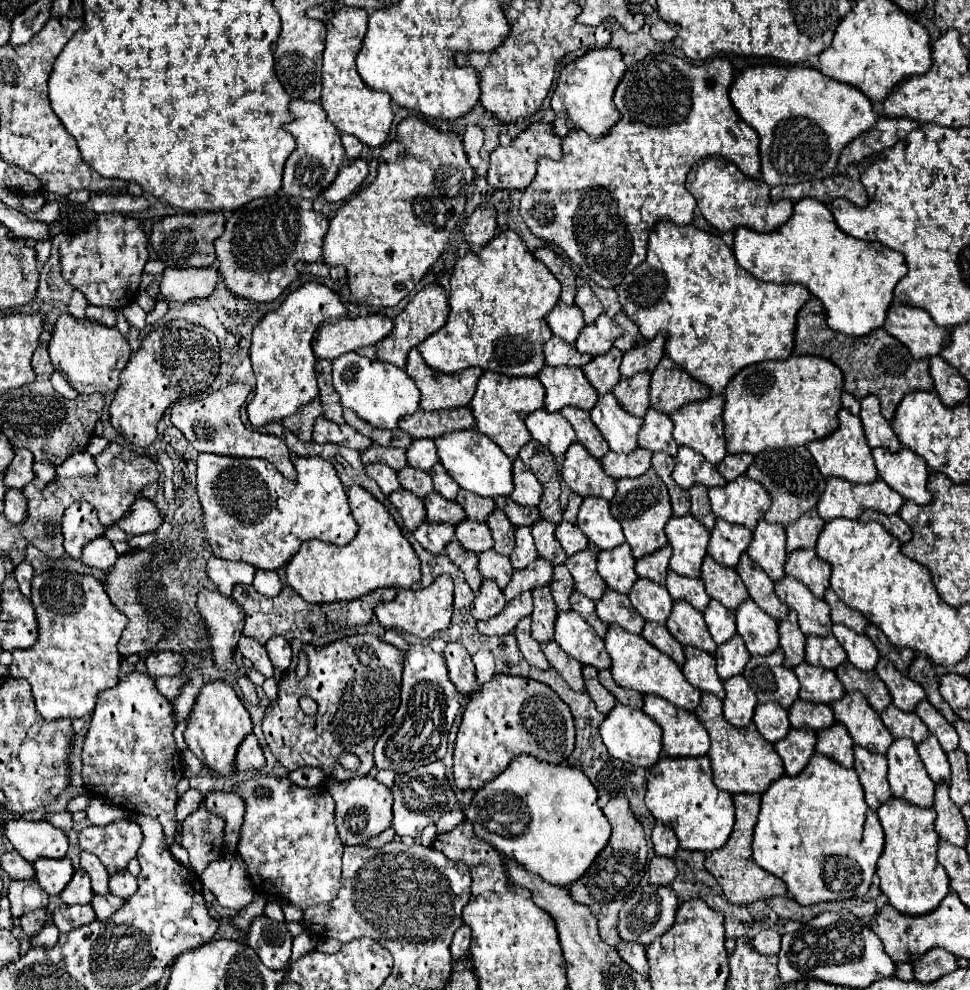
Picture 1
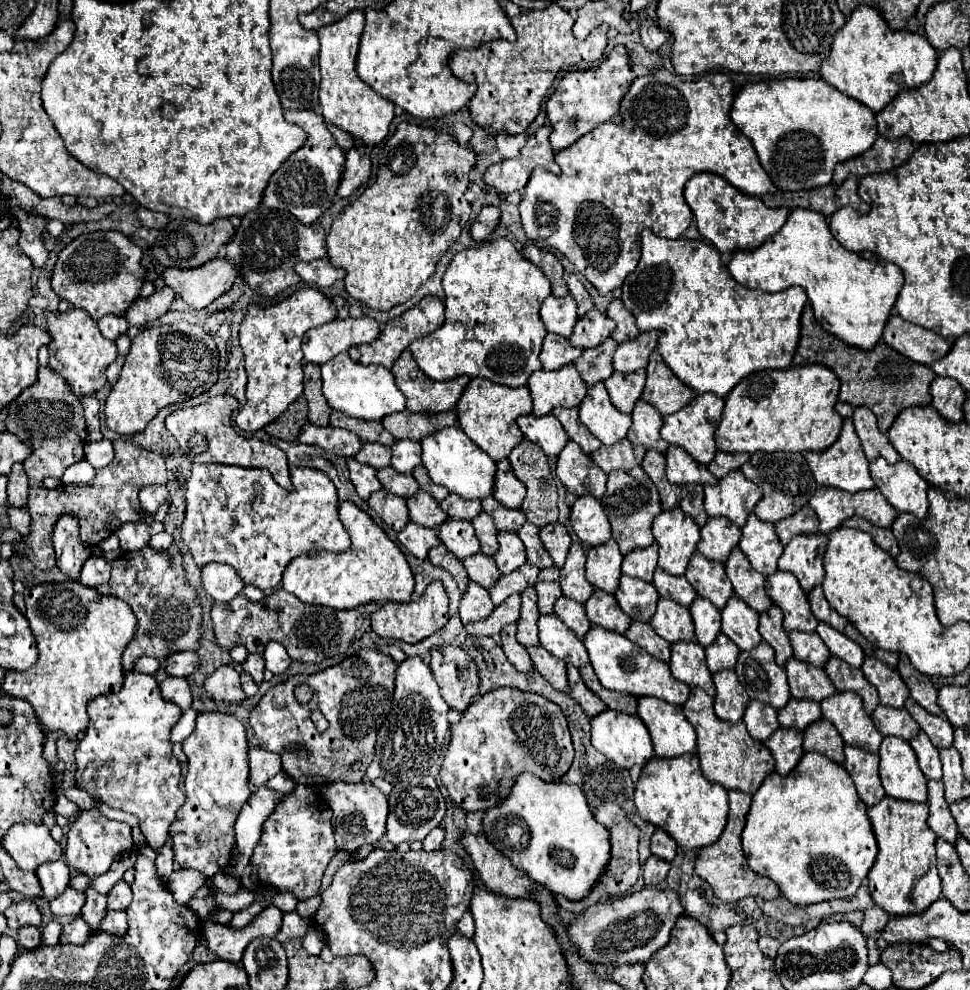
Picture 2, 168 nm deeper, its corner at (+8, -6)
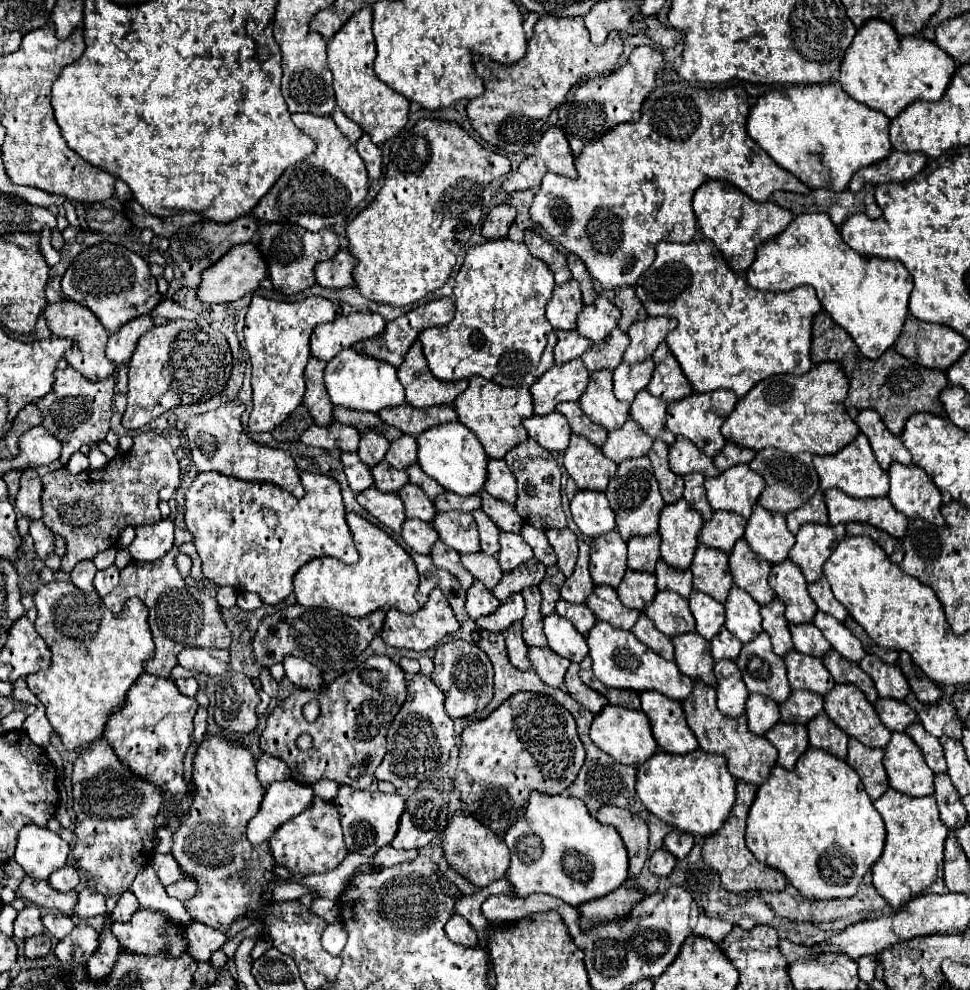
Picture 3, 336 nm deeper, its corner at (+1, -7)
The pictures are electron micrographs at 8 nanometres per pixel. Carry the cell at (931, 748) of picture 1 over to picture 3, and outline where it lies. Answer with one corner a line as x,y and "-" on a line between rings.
915,723
907,729
907,735
911,735
911,739
921,747
927,765
933,769
933,773
945,773
947,771
947,763
943,757
943,747
939,743
937,737
929,735
925,731
925,727
921,727
921,723

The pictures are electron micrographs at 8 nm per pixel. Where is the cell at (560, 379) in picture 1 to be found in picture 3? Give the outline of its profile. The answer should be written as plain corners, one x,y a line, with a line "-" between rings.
581,359
565,365
553,365
541,379
531,385
535,415
549,415
563,401
579,401
585,393
589,373

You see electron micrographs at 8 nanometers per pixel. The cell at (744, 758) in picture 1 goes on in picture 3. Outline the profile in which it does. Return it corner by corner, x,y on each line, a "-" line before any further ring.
697,679
693,693
683,701
683,709
687,715
687,723
699,741
699,747
707,753
723,755
727,761
729,773
737,781
753,783
757,787
767,781
773,765
777,765
777,749
765,737
753,735
747,727
745,717
737,717
737,719
725,717
715,705
715,689
713,687
709,687
709,685
701,683
701,679

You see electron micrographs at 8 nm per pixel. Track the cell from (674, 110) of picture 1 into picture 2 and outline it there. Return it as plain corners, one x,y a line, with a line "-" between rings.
668,70
636,78
626,98
622,100
622,122
600,124
594,134
582,136
572,146
556,154
560,176
546,168
536,168
520,200
520,216
524,232
530,240
562,252
578,272
596,286
604,296
622,286
624,278
638,266
640,260
640,232
650,228
656,236
676,240
692,222
690,206
684,200
684,184
700,172
718,174
728,180
742,194
764,196
778,188
760,166
756,150
730,120
734,100
734,84
724,72
704,74
698,80
682,80

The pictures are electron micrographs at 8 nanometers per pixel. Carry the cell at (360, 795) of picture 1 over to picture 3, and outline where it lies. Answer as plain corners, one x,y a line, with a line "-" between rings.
343,785
339,789
335,805
339,809
347,849
361,853
361,855
367,855
367,857
373,857
383,845
393,841
393,837
397,833
399,817
405,809
405,797
401,797
399,793
385,795
381,791
361,791
361,789
353,789
349,785

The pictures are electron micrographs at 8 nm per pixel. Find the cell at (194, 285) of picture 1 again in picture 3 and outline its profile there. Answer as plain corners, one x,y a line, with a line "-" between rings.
253,243
237,245
233,251
223,255
209,271
201,273
201,283
197,287
197,299
205,305
215,305
215,303
229,303
241,299
245,293
255,291
259,287
259,281
267,275
267,265
261,259
257,247

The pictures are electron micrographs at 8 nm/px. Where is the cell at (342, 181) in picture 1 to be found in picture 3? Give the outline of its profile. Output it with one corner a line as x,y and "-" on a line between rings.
363,133
363,137
357,141
357,151
367,165
369,179
371,181
379,179
379,175
381,175
381,149
369,139
367,133

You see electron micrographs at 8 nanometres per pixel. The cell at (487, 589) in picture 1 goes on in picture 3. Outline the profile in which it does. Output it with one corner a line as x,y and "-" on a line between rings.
475,581
471,589
467,589
467,601
465,601
465,611
467,615
475,621
483,615
489,615
493,613
501,603
497,601
497,597
481,583
481,581

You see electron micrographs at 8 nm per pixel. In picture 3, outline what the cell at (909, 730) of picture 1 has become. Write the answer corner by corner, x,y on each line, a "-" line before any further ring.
877,699
875,709
879,719
891,733
905,731
909,725
917,723
917,713
911,707
907,707
903,701
897,703
895,699

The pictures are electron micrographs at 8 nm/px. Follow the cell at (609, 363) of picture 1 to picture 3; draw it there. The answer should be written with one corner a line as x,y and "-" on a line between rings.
613,329
611,335
603,343
593,345
589,351
585,351
585,355
581,359
583,359
585,367
589,369
589,373
599,371
599,369
613,371
623,361
623,353
625,353
627,345
629,345
627,333

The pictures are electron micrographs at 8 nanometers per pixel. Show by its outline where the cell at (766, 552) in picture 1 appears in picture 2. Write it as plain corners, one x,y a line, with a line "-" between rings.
750,514
746,520
746,526
742,528
742,538
738,546
750,560
752,568
758,570
760,574
770,576
778,570
776,564
784,546
780,544
774,532
774,524
762,522
754,514

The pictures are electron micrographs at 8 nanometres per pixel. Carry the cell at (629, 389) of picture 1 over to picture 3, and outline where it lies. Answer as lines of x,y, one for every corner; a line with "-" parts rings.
647,359
643,363
621,363
615,371
613,371
613,389
615,389
615,397
623,403
633,403
635,395
639,391
643,391
647,387
647,383
651,381
653,375
653,359

